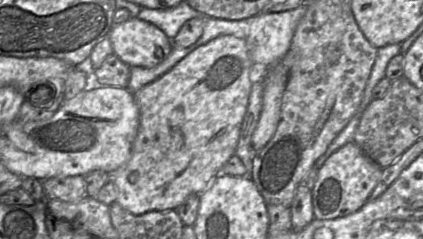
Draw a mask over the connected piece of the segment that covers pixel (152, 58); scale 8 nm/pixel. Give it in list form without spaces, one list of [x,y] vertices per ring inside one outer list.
[[[137,17],[113,25],[109,38],[114,53],[130,67],[155,67],[173,48],[172,40],[161,29]]]

